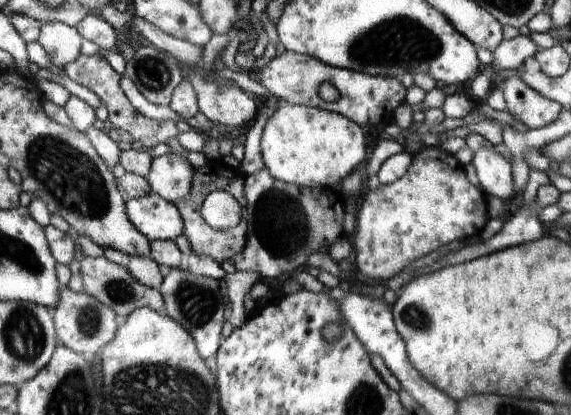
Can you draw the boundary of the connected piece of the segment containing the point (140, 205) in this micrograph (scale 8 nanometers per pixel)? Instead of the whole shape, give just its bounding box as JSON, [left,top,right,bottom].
[126,192,183,241]

